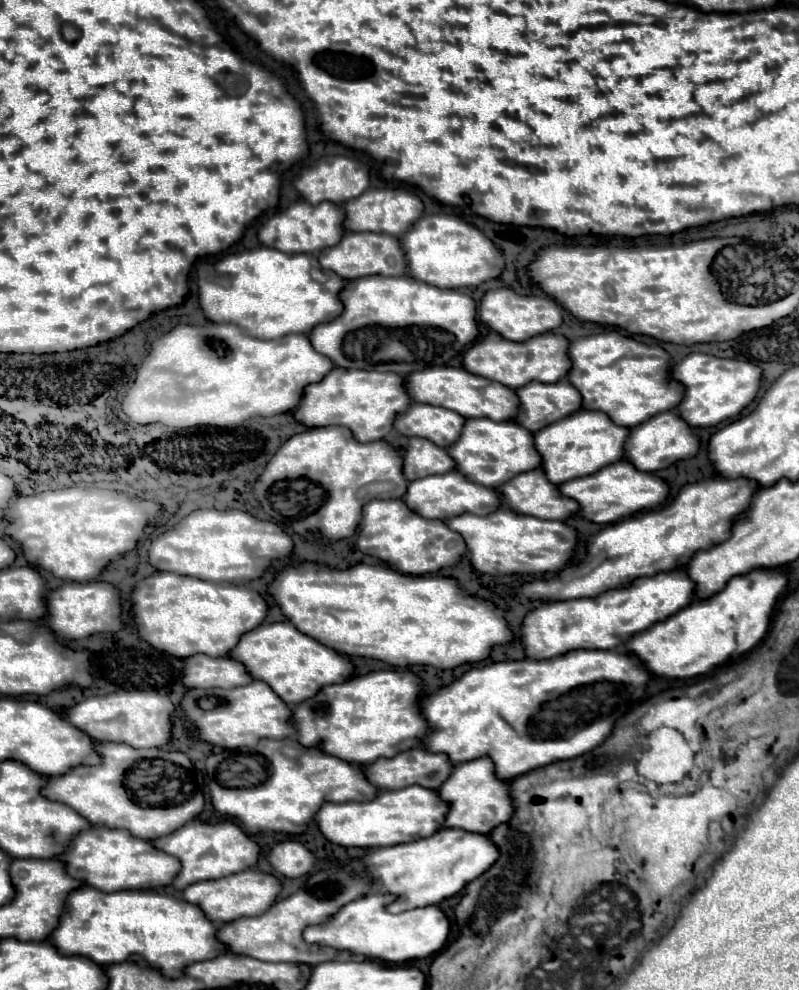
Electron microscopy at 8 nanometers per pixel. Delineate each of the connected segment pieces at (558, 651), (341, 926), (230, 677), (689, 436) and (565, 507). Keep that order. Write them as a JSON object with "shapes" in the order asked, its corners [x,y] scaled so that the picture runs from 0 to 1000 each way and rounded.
{"shapes":[[[[854,576],[824,578],[819,582],[804,582],[786,590],[786,594],[766,594],[743,604],[698,606],[678,610],[658,620],[653,630],[653,648],[661,665],[681,667],[703,663],[713,657],[766,657],[778,655],[791,642],[806,638],[816,630],[834,626],[851,614],[859,614],[869,606],[871,590]]],[[[476,901],[458,903],[433,913],[428,919],[423,919],[423,923],[411,933],[385,935],[380,939],[380,949],[388,954],[398,952],[406,956],[448,962],[466,970],[498,972],[498,974],[533,968],[548,962],[563,945],[563,929],[553,921],[553,917],[531,915],[531,917],[516,917],[501,923],[491,923],[483,917],[493,909],[498,909],[498,905],[493,903],[476,903]]],[[[243,661],[233,667],[230,693],[233,695],[295,695],[313,691],[318,685],[303,669],[293,665],[263,665]]],[[[829,416],[816,420],[816,424],[809,424],[806,428],[791,432],[788,442],[783,446],[783,463],[796,469],[804,477],[821,477],[829,473],[836,473],[839,469],[854,465],[854,463],[866,463],[874,459],[876,453],[876,442],[871,440],[869,432],[861,430],[849,416]]],[[[681,473],[653,477],[626,491],[631,511],[661,521],[683,525],[711,525],[723,517],[723,507],[706,501],[696,489],[683,483]]]]}

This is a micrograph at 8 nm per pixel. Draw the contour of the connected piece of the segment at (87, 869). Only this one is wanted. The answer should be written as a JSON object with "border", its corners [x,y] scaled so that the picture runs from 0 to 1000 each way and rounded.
{"border":[[[118,834],[110,840],[100,840],[100,844],[90,848],[90,857],[80,861],[80,871],[90,887],[125,897],[128,901],[205,899],[228,877],[223,867],[198,859],[188,848],[170,846],[160,838],[140,838],[133,834]]]}

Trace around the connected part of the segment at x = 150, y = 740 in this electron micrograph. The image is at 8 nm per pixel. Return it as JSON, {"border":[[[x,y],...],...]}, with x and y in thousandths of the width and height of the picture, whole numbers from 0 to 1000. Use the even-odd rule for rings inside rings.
{"border":[[[150,697],[135,703],[113,703],[88,715],[80,723],[120,749],[155,749],[165,756],[200,756],[215,747],[215,721],[218,711],[210,703],[180,697]]]}

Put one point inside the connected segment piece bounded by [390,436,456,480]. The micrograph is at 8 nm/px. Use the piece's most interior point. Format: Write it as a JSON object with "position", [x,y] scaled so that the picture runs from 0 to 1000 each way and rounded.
{"position":[529,463]}

